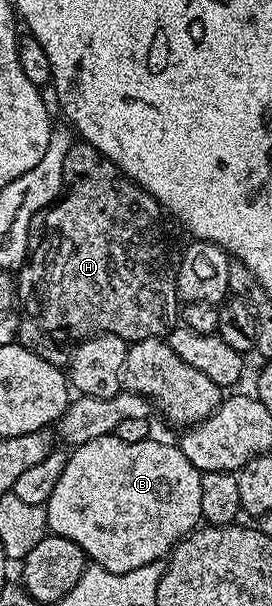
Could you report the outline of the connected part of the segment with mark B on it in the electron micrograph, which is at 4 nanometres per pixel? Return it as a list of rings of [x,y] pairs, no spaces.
[[[113,434],[75,445],[66,462],[66,470],[62,470],[62,478],[58,478],[58,486],[54,486],[54,494],[50,494],[46,505],[47,531],[53,536],[70,538],[91,563],[114,574],[126,574],[138,570],[138,566],[163,561],[177,542],[201,523],[200,474],[180,447],[175,443],[163,444],[155,438],[122,442],[122,438]]]

